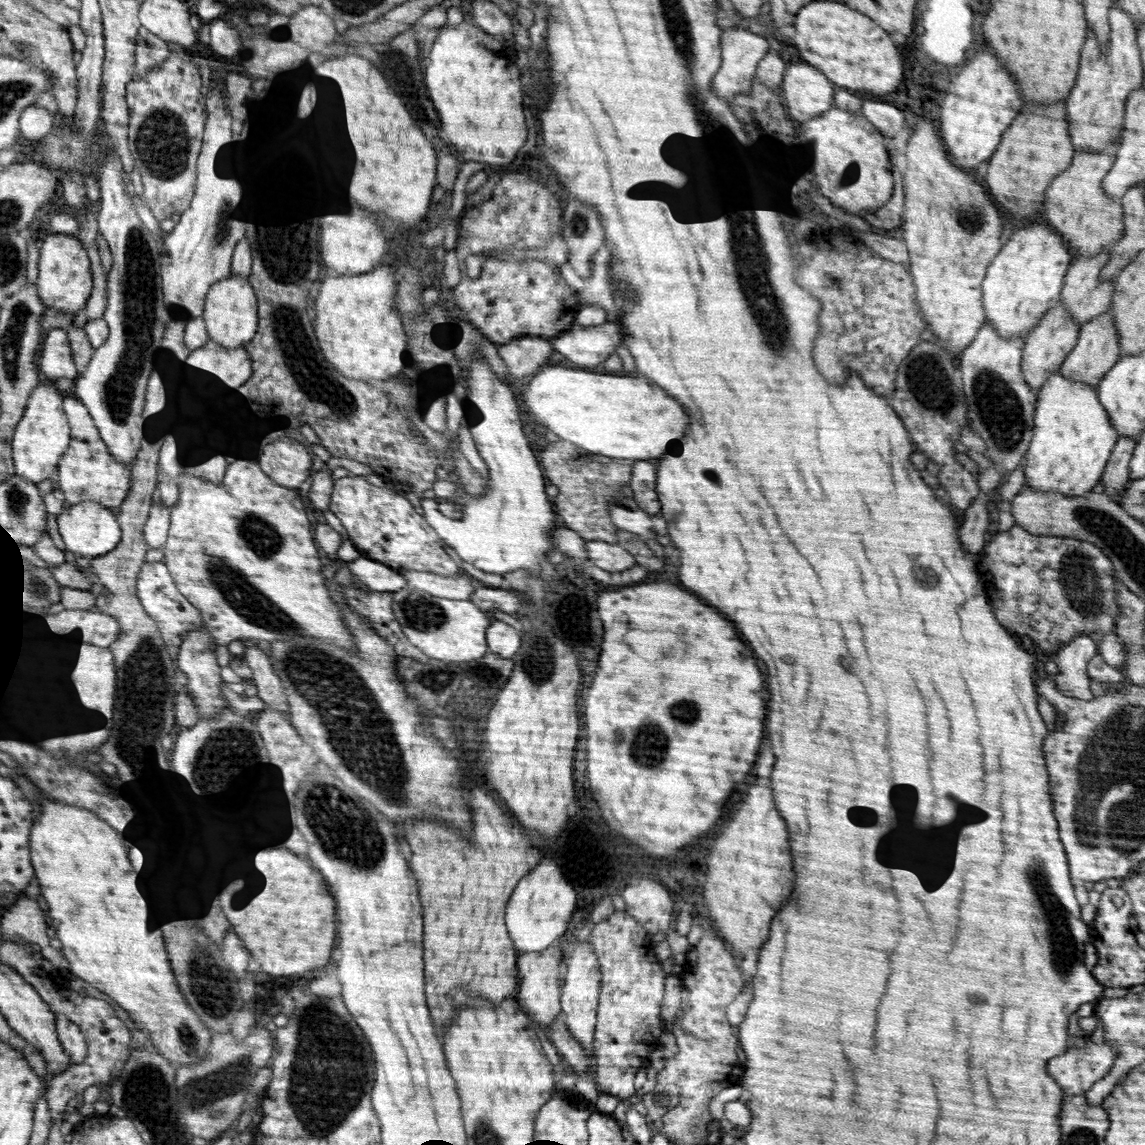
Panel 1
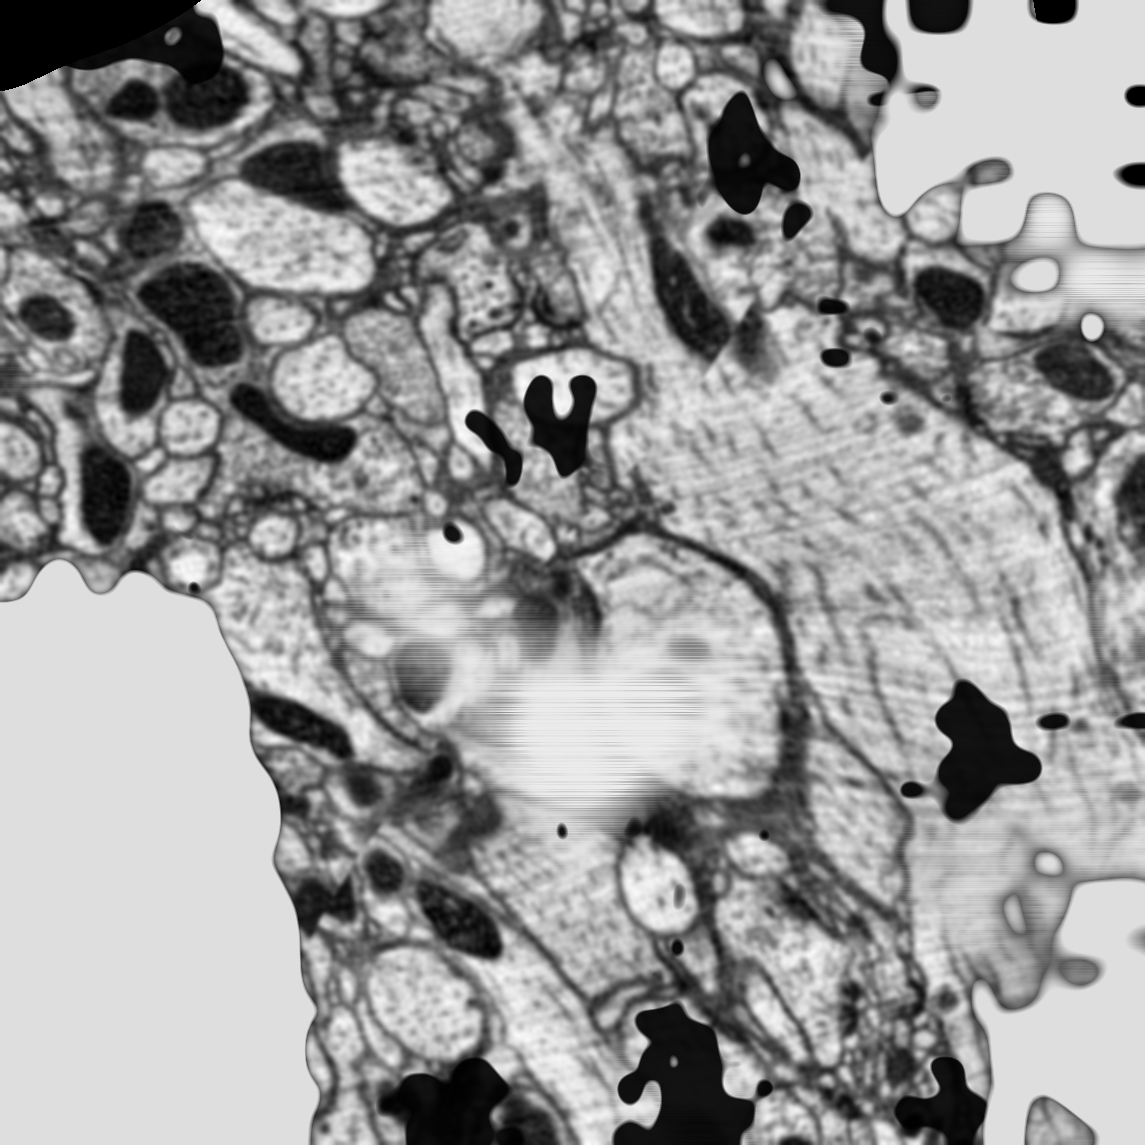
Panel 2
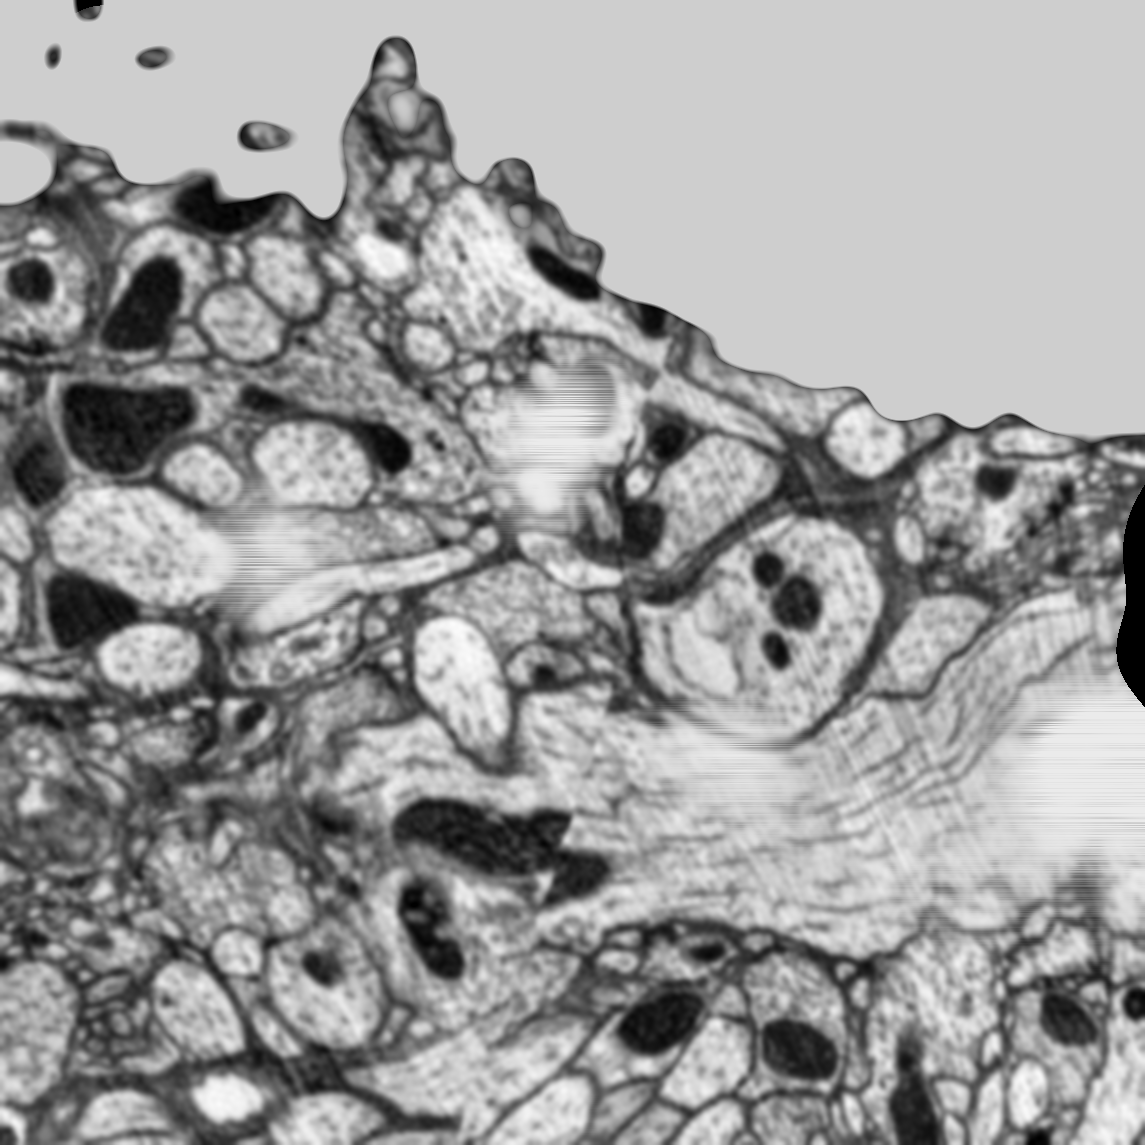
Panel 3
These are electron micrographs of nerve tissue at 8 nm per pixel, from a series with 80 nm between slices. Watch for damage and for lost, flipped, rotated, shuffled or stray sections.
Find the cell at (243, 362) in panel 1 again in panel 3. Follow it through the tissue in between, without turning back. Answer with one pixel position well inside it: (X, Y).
(287, 277)

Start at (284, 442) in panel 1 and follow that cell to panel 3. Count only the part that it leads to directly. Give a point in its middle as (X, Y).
(426, 348)

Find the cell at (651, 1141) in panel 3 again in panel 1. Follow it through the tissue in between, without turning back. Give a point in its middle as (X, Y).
(1098, 351)

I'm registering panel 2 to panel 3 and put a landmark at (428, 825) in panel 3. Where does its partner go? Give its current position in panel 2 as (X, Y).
(674, 296)

